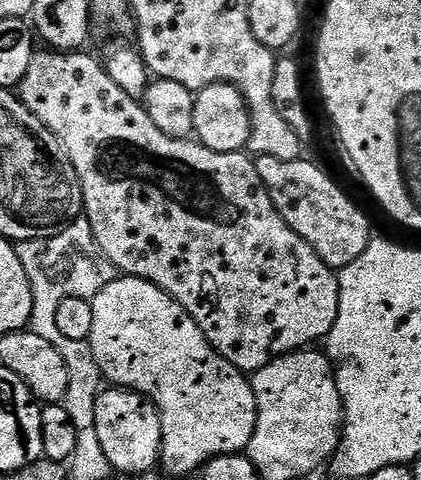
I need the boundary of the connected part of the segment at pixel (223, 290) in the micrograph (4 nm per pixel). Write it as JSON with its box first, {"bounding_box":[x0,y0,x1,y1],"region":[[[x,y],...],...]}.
{"bounding_box":[19,49,339,373],"region":[[[56,49],[38,50],[34,54],[31,65],[19,85],[19,98],[21,103],[39,121],[43,121],[45,128],[61,142],[62,147],[69,153],[69,160],[77,174],[81,186],[81,203],[83,204],[83,217],[91,225],[91,233],[99,245],[99,249],[110,259],[122,276],[135,279],[145,279],[155,284],[159,289],[168,293],[176,303],[183,305],[187,313],[203,329],[203,337],[207,337],[209,344],[216,349],[231,365],[246,373],[263,369],[278,355],[287,355],[291,351],[308,348],[316,339],[324,340],[330,329],[335,325],[335,317],[339,313],[339,285],[338,272],[325,264],[317,256],[315,249],[283,221],[279,209],[271,201],[263,181],[259,177],[256,162],[245,151],[235,153],[215,153],[207,149],[202,143],[192,138],[176,139],[167,137],[167,133],[159,133],[155,121],[145,112],[144,106],[138,100],[132,99],[111,79],[105,71],[105,64],[95,54],[62,53]]]}

